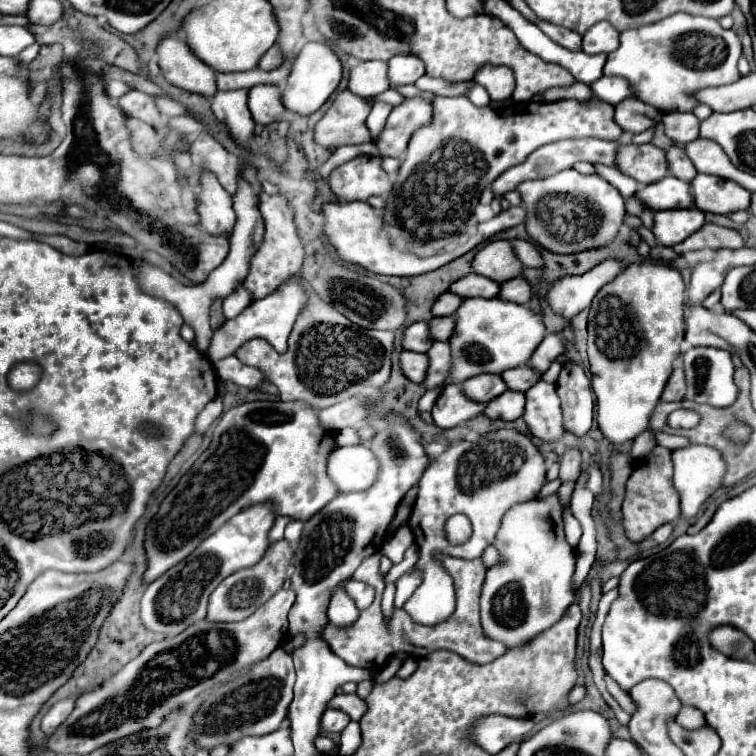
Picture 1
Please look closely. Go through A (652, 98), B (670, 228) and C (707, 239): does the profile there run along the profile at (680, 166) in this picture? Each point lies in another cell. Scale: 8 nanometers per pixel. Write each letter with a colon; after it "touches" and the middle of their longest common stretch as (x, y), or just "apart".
A: apart
B: apart
C: apart

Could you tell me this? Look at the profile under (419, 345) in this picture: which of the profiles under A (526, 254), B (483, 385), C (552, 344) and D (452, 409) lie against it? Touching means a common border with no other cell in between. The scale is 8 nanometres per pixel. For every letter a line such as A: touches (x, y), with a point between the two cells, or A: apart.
A: apart
B: apart
C: apart
D: apart

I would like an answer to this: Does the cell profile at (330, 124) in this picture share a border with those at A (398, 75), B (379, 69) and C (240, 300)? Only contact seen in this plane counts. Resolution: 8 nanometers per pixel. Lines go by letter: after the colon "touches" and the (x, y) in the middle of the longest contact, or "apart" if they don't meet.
A: apart
B: touches (356, 93)
C: apart

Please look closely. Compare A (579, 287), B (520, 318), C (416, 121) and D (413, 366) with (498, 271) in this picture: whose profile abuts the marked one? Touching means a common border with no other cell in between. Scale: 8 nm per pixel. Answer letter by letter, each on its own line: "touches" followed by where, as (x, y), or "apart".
A: apart
B: apart
C: apart
D: apart

